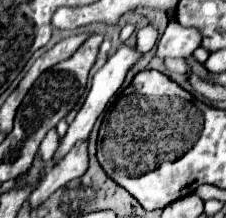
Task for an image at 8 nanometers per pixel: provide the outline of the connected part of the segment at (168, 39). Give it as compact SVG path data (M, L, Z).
M175 18L169 20L167 28L175 28L177 32L165 30L161 40L157 42L155 56L157 58L187 58L193 54L193 50L199 46L201 36L195 28L183 28Z

